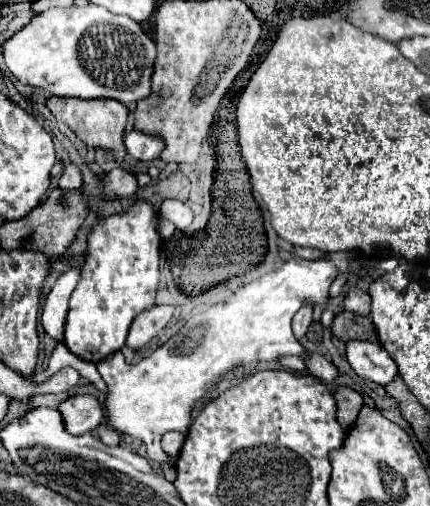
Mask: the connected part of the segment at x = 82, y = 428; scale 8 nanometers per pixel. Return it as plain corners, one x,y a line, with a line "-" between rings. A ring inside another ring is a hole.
74,395
66,399
58,411
62,413
66,429
72,435
90,433
104,421
104,407
92,395

